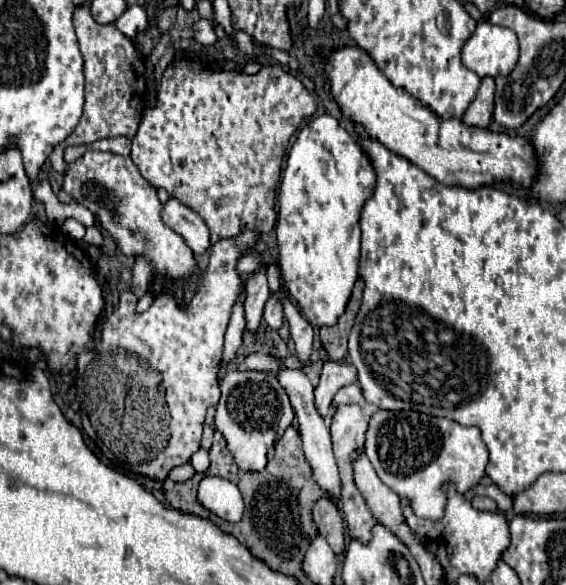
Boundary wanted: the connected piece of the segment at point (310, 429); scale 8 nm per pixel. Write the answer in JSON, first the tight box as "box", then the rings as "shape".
{"box":[275,367,339,497],"shape":[[[279,367],[275,377],[281,383],[281,387],[287,391],[291,407],[295,411],[295,417],[299,421],[299,433],[301,433],[301,439],[303,439],[303,451],[305,451],[305,457],[307,457],[309,465],[313,467],[315,481],[319,483],[321,489],[327,489],[329,493],[339,497],[339,471],[337,471],[337,463],[335,463],[333,449],[331,449],[331,435],[329,435],[329,429],[323,423],[323,417],[317,413],[315,399],[313,399],[313,385],[311,385],[309,377],[301,369],[287,369],[287,367]]]}

